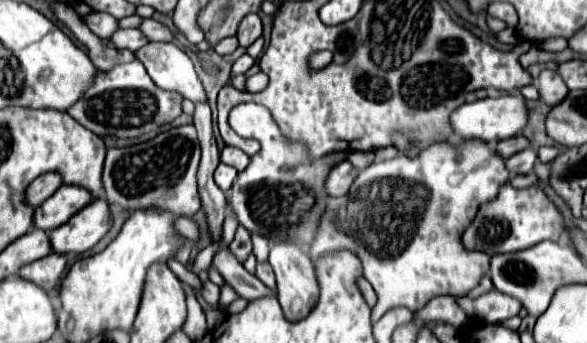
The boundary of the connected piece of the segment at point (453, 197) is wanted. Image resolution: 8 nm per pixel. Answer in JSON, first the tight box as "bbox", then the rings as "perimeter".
{"bbox":[312,138,508,322],"perimeter":[[[478,138],[460,140],[460,142],[440,142],[422,150],[416,158],[398,156],[386,162],[372,162],[364,168],[348,196],[330,198],[324,218],[320,220],[316,240],[312,242],[312,260],[328,250],[348,248],[362,258],[364,278],[372,284],[378,296],[378,302],[371,310],[371,321],[378,322],[382,314],[396,306],[406,306],[412,312],[420,310],[430,298],[448,294],[448,296],[466,296],[482,276],[490,270],[490,254],[480,250],[466,250],[462,246],[462,232],[472,224],[480,204],[492,202],[498,196],[498,190],[508,184],[508,170],[504,158],[496,154]]]}

